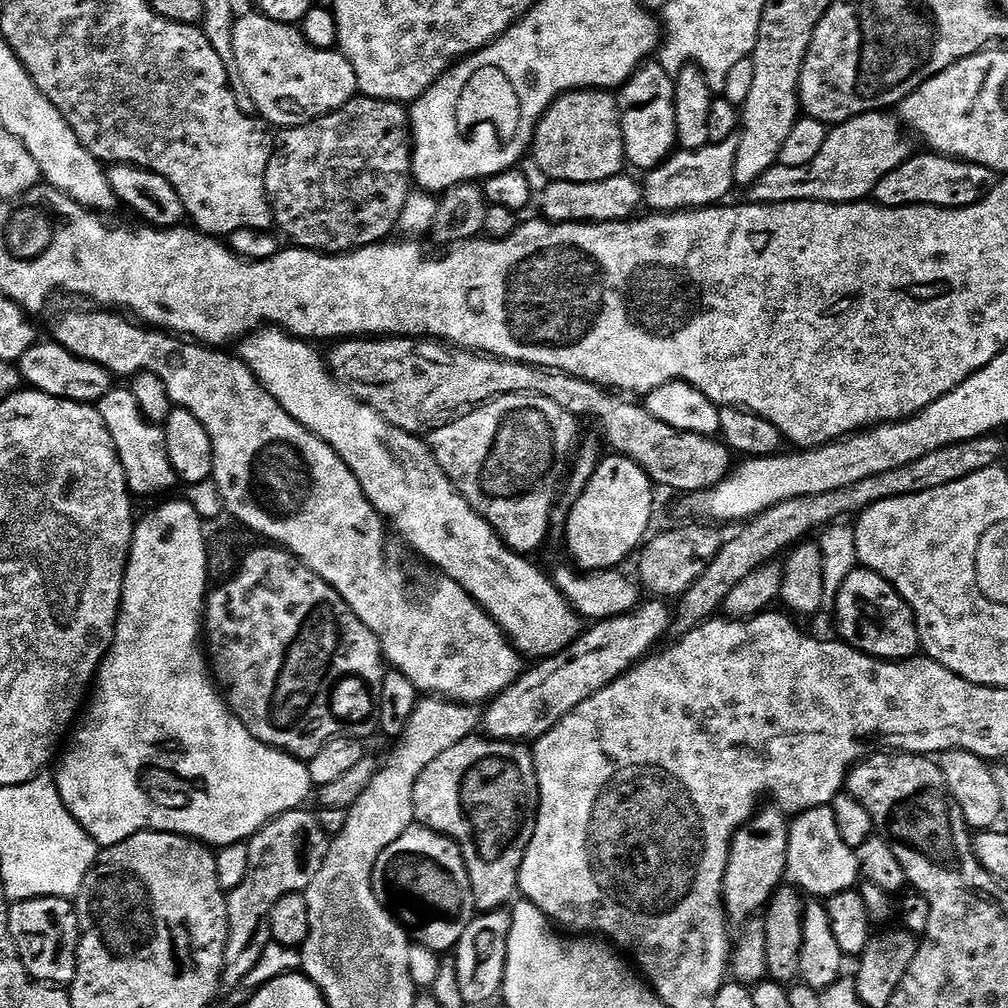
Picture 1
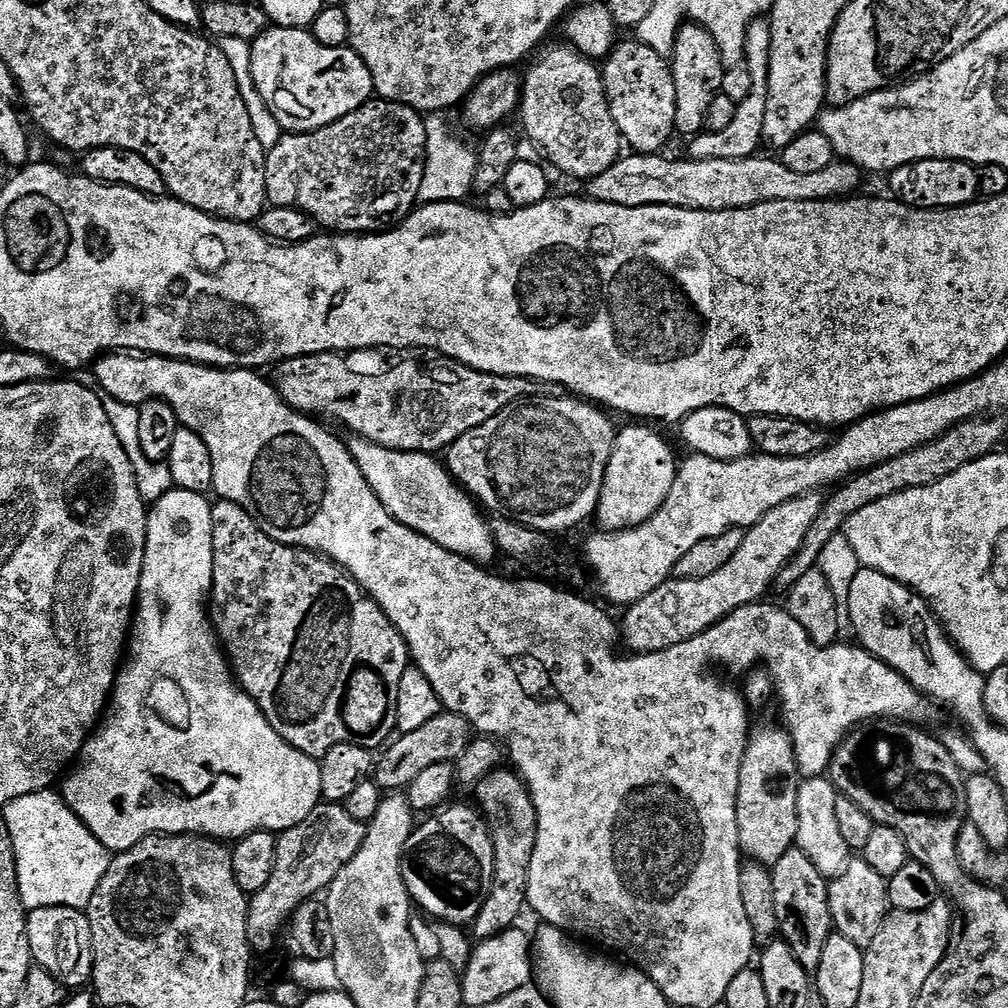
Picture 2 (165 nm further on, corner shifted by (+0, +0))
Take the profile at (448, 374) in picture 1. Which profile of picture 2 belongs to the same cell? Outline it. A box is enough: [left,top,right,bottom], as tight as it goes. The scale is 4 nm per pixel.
[274,350,550,454]

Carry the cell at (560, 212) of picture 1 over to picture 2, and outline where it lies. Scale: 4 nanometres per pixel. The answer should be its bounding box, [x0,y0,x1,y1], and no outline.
[587,154,861,212]

